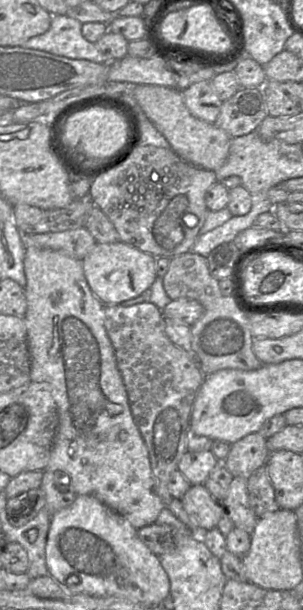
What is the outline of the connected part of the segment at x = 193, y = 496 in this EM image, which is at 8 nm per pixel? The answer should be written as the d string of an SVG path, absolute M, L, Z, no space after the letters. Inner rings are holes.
M191 485L181 502L191 522L202 531L215 528L225 513L221 502L204 485Z

